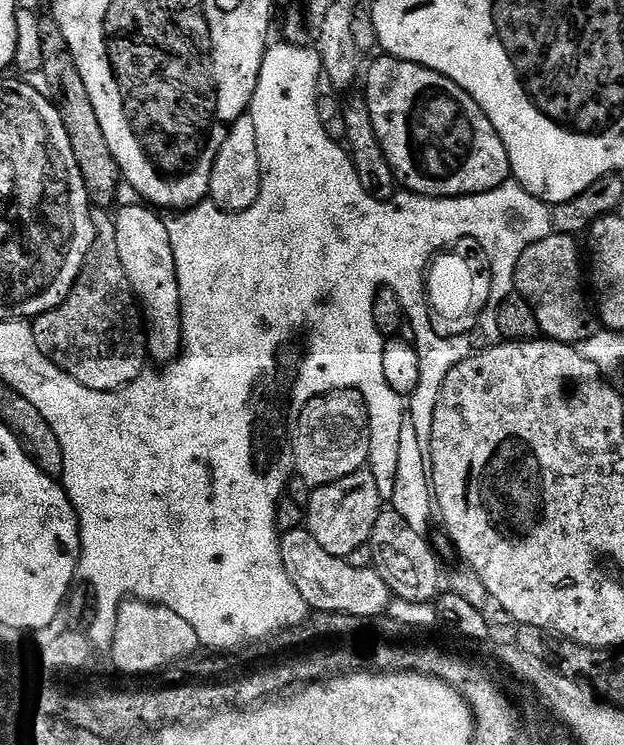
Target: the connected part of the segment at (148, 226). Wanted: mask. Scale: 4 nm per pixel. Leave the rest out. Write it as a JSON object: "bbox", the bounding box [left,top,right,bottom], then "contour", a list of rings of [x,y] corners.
{"bbox":[115,203,184,366],"contour":[[[135,203],[120,213],[115,213],[116,253],[142,313],[148,360],[156,363],[153,364],[156,366],[167,366],[180,355],[180,350],[184,347],[174,250],[170,246],[167,223],[163,219],[160,221],[156,217],[159,215],[151,207]]]}

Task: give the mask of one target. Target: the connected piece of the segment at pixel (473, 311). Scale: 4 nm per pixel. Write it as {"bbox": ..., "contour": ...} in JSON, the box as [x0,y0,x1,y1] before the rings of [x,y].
{"bbox":[420,242,498,348],"contour":[[[454,242],[436,244],[432,256],[424,259],[424,268],[420,268],[420,292],[424,304],[424,321],[436,340],[465,340],[470,338],[478,342],[480,348],[491,348],[497,343],[498,333],[490,321],[498,314],[498,302],[492,301],[492,292],[496,289],[496,272],[492,265],[492,256],[488,248],[478,242]]]}

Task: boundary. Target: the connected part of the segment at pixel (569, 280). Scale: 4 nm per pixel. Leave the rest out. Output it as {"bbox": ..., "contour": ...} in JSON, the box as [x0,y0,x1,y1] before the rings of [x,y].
{"bbox":[515,234,597,346],"contour":[[[553,234],[534,242],[518,258],[516,263],[515,291],[534,310],[538,318],[541,333],[547,339],[575,346],[589,339],[597,331],[594,312],[588,309],[588,300],[584,297],[586,272],[580,269],[580,248],[570,236]]]}

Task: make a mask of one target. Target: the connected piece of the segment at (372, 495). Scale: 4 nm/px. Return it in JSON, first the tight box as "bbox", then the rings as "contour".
{"bbox":[306,467,382,558],"contour":[[[362,467],[354,474],[346,474],[346,478],[338,478],[338,482],[311,489],[306,507],[306,527],[326,554],[352,558],[363,544],[365,547],[371,541],[374,522],[378,522],[381,511],[382,501],[374,474],[367,467]]]}

